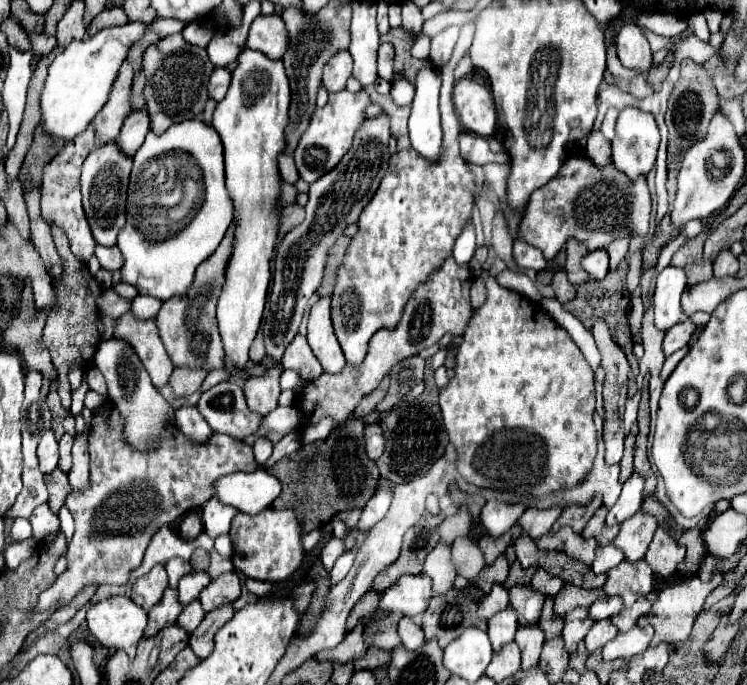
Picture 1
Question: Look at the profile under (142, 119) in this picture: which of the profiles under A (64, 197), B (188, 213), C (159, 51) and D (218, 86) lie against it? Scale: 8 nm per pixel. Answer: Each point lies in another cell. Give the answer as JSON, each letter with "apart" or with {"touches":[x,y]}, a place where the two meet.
{"A":"apart","B":{"touches":[142,144]},"C":{"touches":[149,117]},"D":"apart"}

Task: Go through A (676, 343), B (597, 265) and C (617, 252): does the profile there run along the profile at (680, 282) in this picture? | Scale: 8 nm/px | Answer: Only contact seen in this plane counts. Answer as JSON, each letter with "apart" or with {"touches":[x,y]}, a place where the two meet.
{"A":{"touches":[676,324]},"B":"apart","C":"apart"}

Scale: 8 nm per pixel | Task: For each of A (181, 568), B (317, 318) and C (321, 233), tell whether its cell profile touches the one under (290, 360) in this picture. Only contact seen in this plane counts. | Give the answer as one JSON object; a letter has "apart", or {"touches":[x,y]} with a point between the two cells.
{"A":"apart","B":{"touches":[314,354]},"C":{"touches":[284,351]}}

